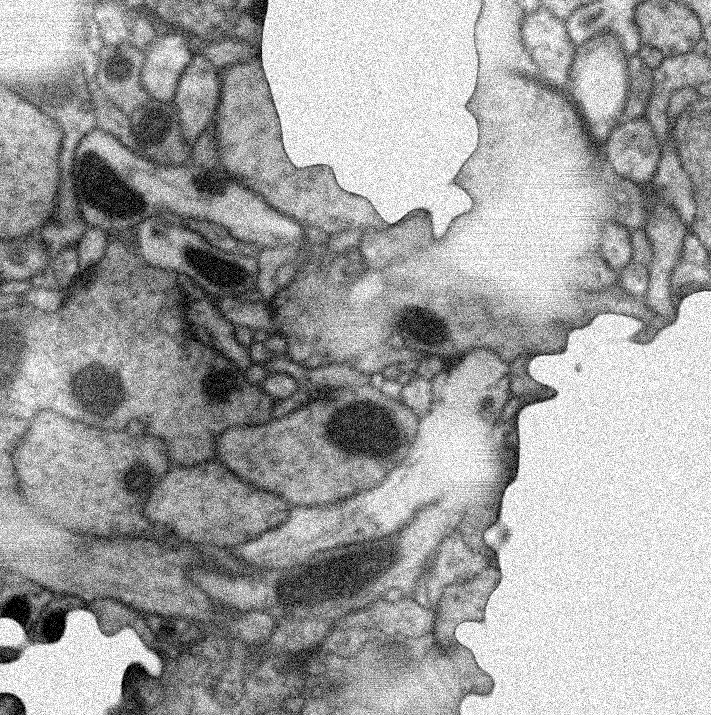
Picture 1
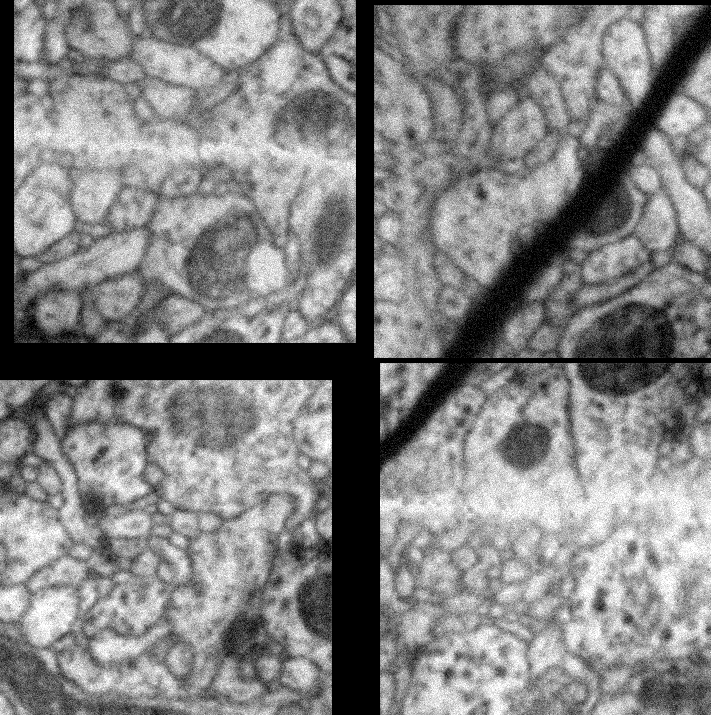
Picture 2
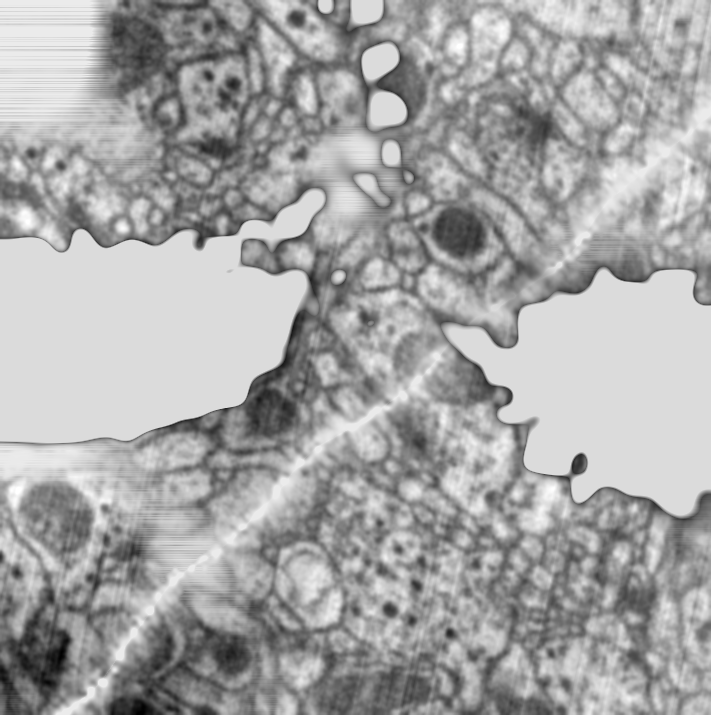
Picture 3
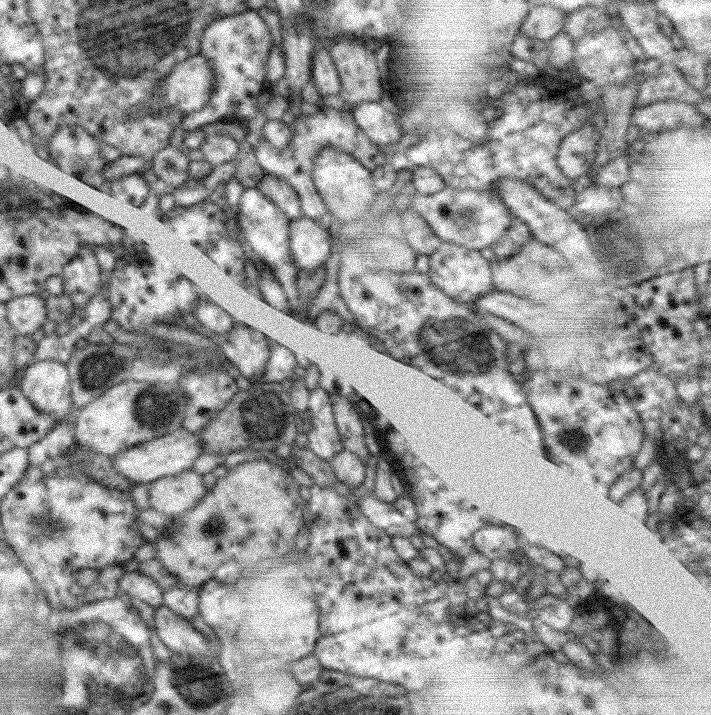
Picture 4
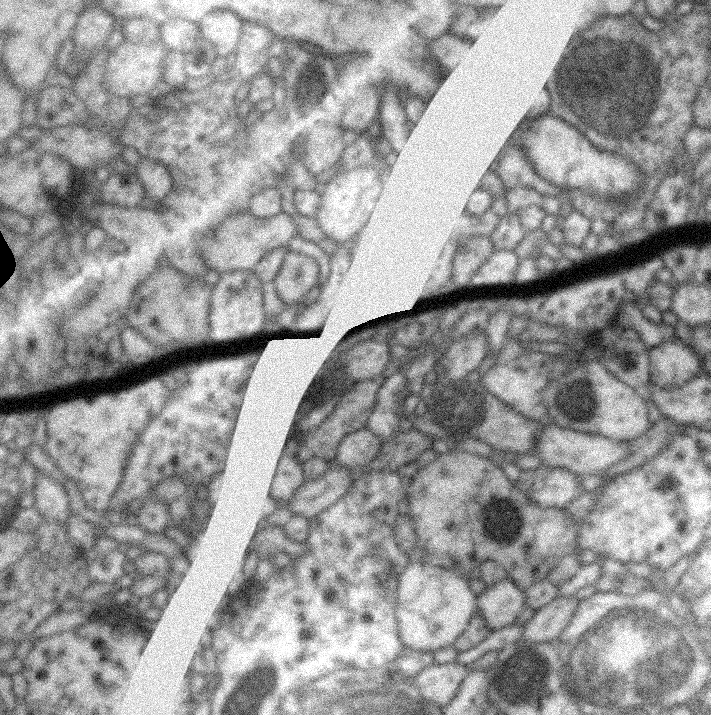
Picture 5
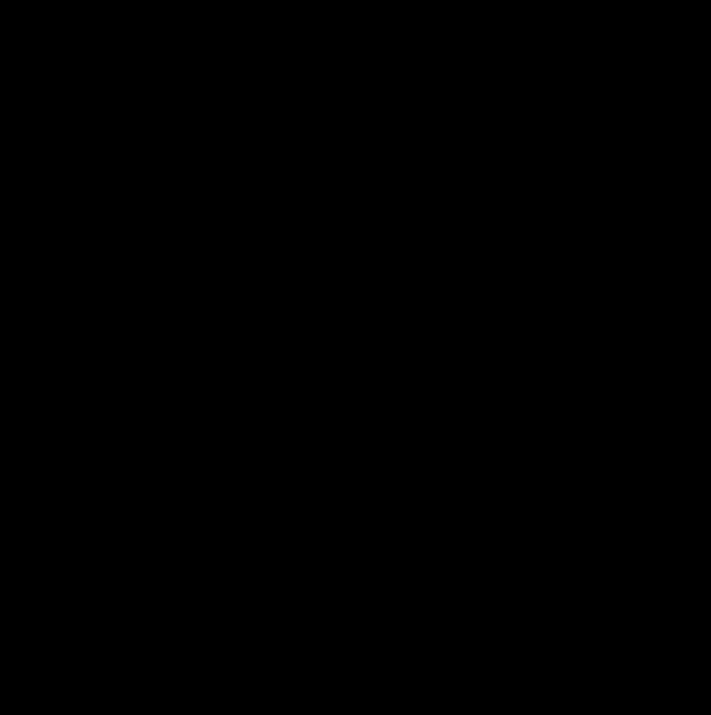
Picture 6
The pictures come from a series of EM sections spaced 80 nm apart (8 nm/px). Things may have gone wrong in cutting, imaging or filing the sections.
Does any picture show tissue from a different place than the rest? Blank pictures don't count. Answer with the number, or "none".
1

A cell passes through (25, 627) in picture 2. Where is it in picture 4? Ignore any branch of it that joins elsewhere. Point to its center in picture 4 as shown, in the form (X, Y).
(266, 227)

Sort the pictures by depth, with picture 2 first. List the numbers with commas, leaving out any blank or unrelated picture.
2, 3, 4, 5

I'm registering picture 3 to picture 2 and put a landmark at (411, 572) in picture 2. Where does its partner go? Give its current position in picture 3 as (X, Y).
(648, 582)

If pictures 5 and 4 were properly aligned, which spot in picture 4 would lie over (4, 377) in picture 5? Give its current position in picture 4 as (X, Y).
(697, 333)

